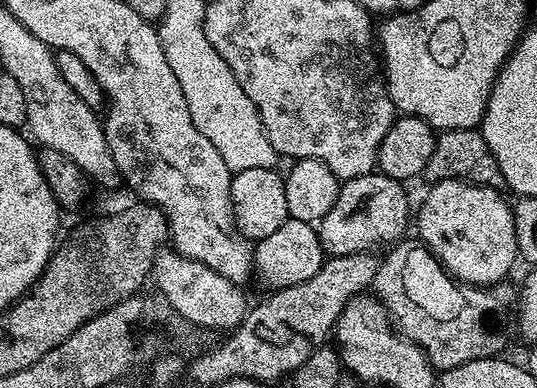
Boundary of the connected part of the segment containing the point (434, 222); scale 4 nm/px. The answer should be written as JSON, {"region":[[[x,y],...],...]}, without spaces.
{"region":[[[443,180],[440,184],[432,184],[426,189],[427,197],[423,205],[417,208],[417,224],[419,220],[418,239],[427,245],[439,263],[455,277],[456,280],[472,286],[501,284],[508,279],[511,267],[517,264],[519,251],[513,226],[512,205],[506,204],[494,188],[482,188],[479,184],[467,184],[463,180]]]}

